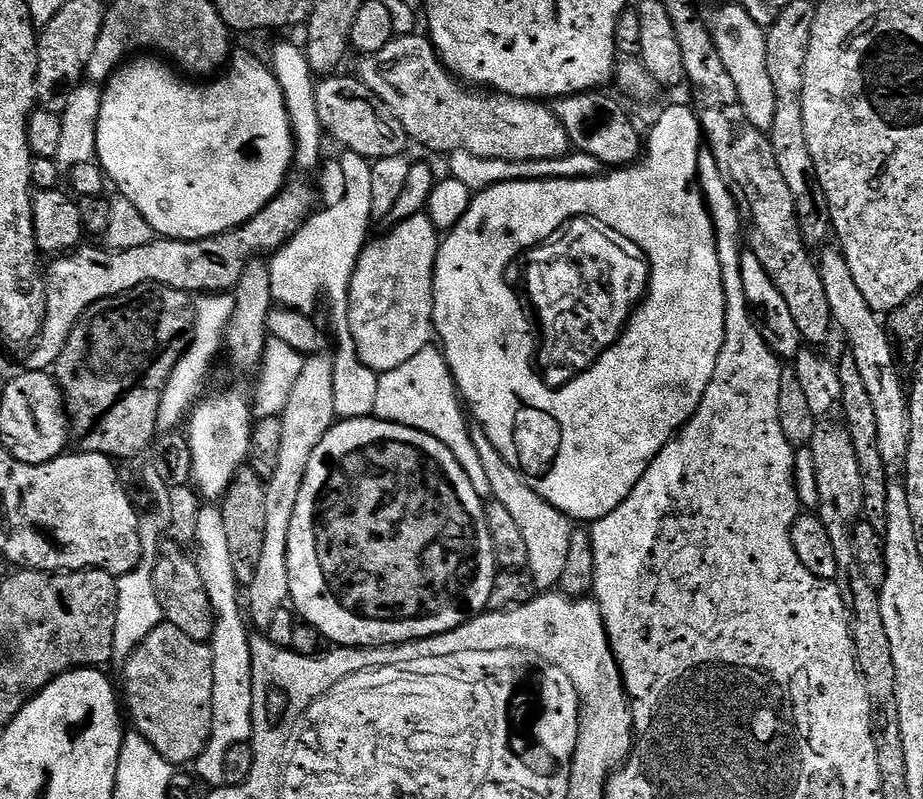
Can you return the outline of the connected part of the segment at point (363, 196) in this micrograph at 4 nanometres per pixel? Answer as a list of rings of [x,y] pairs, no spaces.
[[[347,150],[341,151],[338,159],[346,177],[346,196],[334,206],[313,211],[288,243],[276,249],[268,270],[272,299],[277,305],[305,314],[312,314],[323,296],[328,303],[332,328],[338,339],[344,339],[337,344],[332,356],[334,408],[339,419],[367,419],[374,414],[375,419],[389,420],[422,434],[430,434],[430,438],[438,438],[438,442],[442,442],[442,446],[446,446],[446,450],[458,458],[458,466],[466,470],[466,478],[470,478],[470,486],[474,486],[476,493],[482,498],[491,497],[490,481],[478,458],[470,422],[468,424],[464,418],[466,414],[462,409],[462,400],[443,351],[436,346],[423,348],[414,354],[414,358],[410,358],[410,362],[402,362],[398,370],[379,375],[360,359],[350,355],[348,339],[352,336],[348,322],[348,291],[360,252],[370,240],[368,227],[374,223],[370,206],[372,164],[366,157]]]

